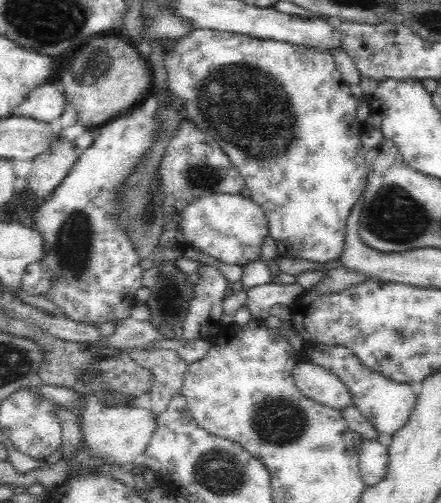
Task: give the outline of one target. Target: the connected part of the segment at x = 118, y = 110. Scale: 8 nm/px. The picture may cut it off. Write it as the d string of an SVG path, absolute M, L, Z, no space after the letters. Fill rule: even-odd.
M112 36L110 38L94 38L94 40L88 42L88 46L106 48L102 52L106 52L106 56L110 58L108 70L90 84L80 82L72 74L72 70L64 70L62 72L62 83L60 83L60 86L63 87L65 100L74 105L78 123L85 128L90 126L100 127L127 113L134 106L141 104L152 93L153 85L152 70L149 68L149 64L141 58L135 48L128 46L124 40L118 40L118 38L112 38Z

